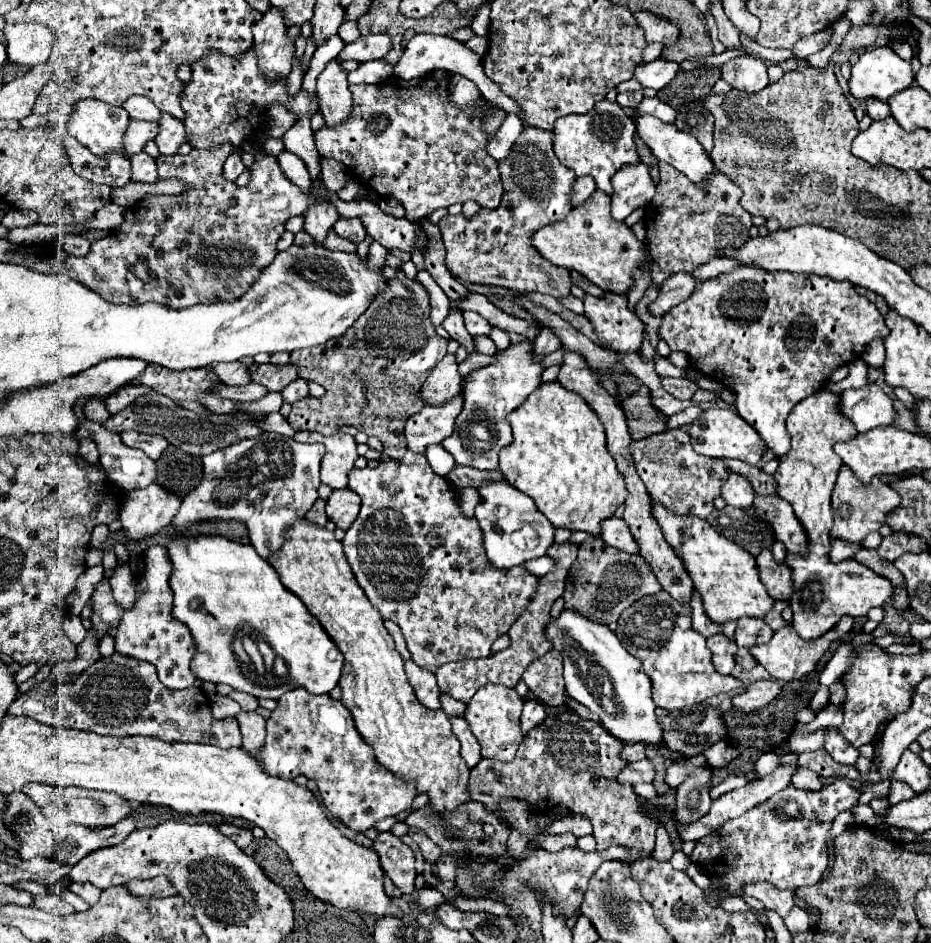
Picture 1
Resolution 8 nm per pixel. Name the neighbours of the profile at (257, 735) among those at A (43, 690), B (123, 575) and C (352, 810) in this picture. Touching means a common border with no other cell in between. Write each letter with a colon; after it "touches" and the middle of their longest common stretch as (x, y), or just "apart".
A: touches (239, 730)
B: apart
C: touches (263, 740)

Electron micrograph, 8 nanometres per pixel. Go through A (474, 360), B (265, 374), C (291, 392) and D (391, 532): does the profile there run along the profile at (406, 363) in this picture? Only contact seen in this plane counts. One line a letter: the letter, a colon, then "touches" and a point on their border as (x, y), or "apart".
A: apart
B: touches (298, 369)
C: touches (300, 399)
D: touches (399, 457)

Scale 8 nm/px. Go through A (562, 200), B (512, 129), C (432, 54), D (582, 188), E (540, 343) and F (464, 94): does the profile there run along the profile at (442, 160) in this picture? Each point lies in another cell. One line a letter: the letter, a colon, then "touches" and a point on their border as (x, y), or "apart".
A: touches (502, 189)
B: touches (487, 152)
C: touches (428, 73)
D: apart
E: apart
F: touches (454, 101)

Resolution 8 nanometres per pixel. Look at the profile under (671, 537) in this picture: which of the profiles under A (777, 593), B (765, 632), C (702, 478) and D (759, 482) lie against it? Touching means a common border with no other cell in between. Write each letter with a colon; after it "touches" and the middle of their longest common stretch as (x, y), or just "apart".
A: touches (761, 580)
B: touches (750, 616)
C: touches (676, 511)
D: apart

